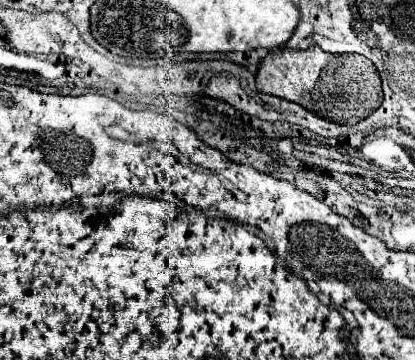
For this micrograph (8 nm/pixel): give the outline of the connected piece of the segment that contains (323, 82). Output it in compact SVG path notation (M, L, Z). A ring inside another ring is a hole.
M319 46L309 50L271 50L255 76L257 90L301 104L309 112L335 124L357 124L383 102L381 80L375 64L359 54L327 54Z

